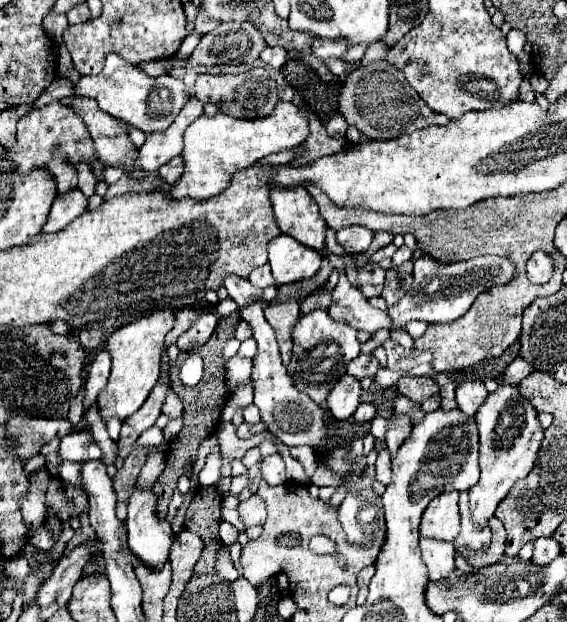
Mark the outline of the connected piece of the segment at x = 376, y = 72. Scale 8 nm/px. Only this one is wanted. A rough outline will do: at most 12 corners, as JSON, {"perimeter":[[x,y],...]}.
{"perimeter":[[388,61],[354,69],[340,113],[368,139],[446,125]]}

